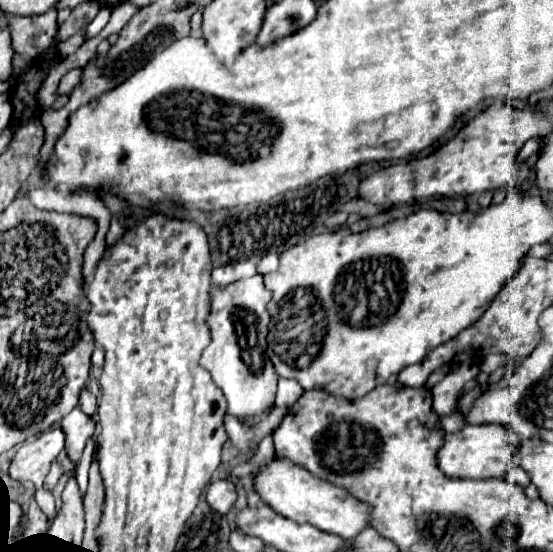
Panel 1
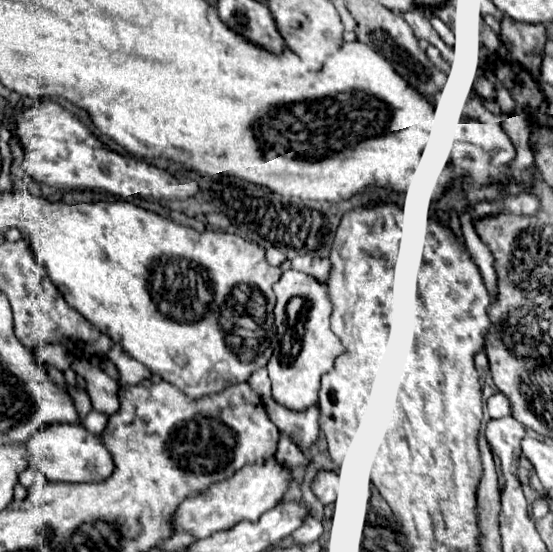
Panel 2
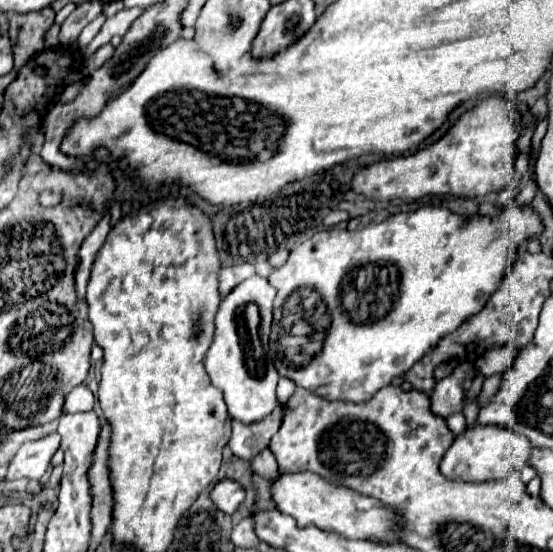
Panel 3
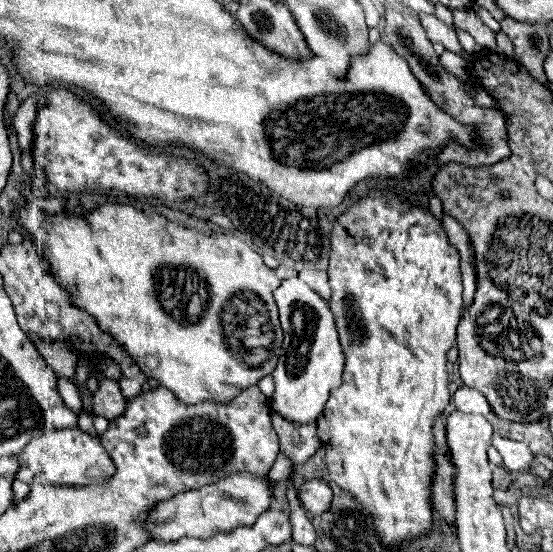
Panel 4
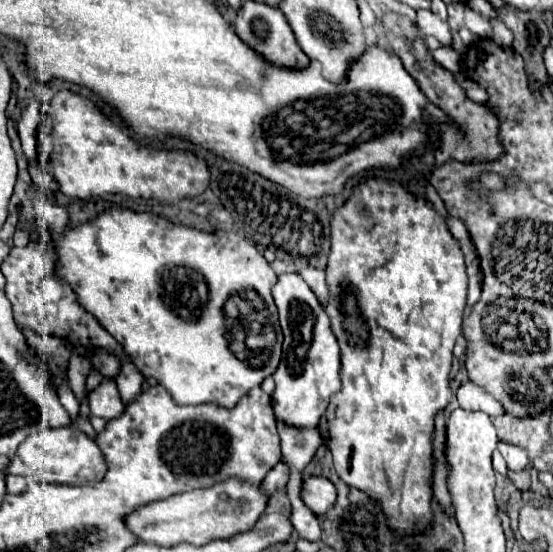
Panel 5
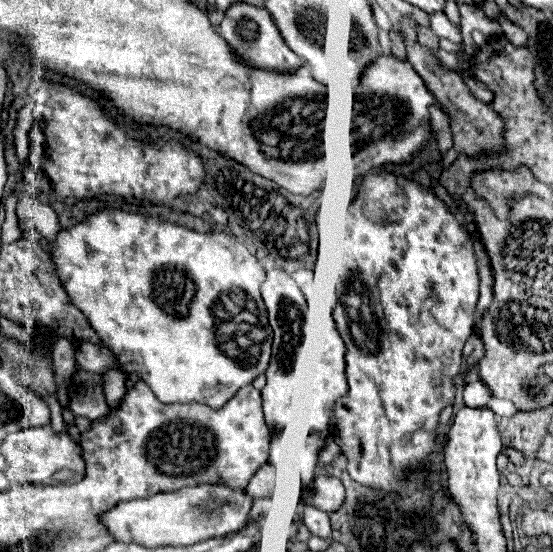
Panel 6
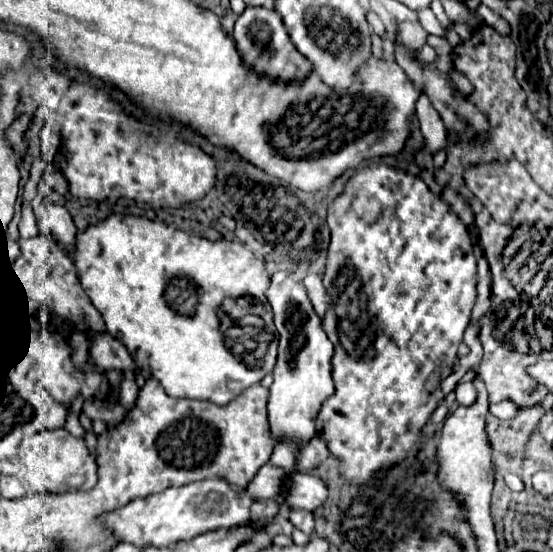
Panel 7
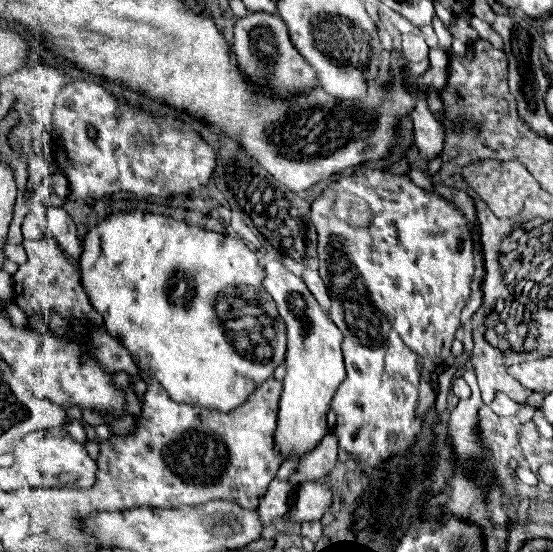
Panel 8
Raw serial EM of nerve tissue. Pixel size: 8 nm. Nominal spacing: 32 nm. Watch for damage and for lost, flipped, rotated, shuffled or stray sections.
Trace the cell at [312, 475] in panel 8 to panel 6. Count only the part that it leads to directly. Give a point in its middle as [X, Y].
[332, 451]

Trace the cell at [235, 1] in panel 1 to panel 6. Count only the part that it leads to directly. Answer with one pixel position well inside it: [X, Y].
[315, 15]

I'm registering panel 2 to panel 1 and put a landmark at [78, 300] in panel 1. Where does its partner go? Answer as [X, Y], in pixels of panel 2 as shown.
[498, 306]

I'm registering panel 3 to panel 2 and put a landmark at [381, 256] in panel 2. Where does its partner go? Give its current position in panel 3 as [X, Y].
[163, 264]

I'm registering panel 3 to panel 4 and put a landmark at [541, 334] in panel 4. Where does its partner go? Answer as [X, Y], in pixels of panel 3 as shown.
[5, 328]

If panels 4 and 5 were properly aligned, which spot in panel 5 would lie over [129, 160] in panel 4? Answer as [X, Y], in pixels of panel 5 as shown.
[131, 164]

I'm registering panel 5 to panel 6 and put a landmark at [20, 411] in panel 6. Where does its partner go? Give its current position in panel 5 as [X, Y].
[38, 413]

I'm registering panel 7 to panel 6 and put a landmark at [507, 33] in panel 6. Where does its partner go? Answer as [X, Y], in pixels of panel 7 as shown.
[490, 25]

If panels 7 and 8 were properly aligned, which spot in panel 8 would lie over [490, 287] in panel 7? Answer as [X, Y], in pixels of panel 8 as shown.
[481, 286]

